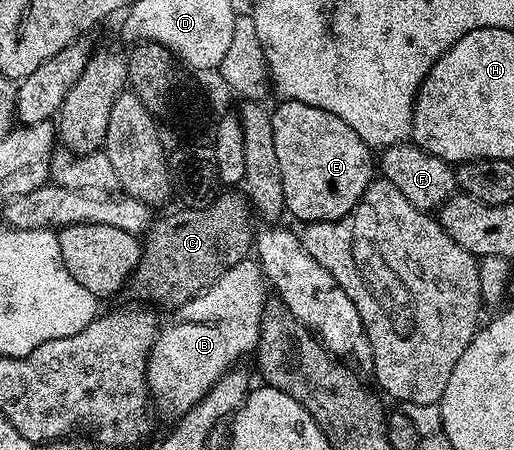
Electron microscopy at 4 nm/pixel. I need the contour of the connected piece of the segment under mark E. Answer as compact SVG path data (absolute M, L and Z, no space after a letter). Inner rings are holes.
M286 99L277 102L272 111L272 124L274 125L274 149L278 153L278 169L282 169L282 193L287 214L301 219L301 224L321 223L346 217L354 205L366 193L374 178L373 152L342 121L342 117L334 117L326 109L318 109L314 105L306 105L302 101Z

